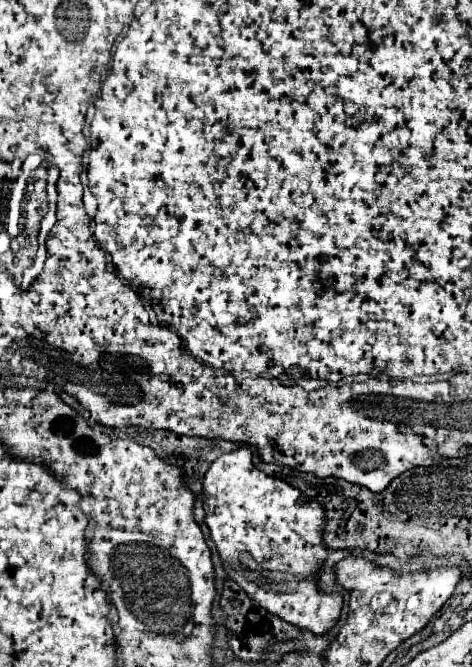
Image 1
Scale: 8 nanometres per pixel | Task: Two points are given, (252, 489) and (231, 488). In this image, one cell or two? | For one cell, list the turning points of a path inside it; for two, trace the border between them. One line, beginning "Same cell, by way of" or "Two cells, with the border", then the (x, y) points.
Same cell, by way of (242, 490)

